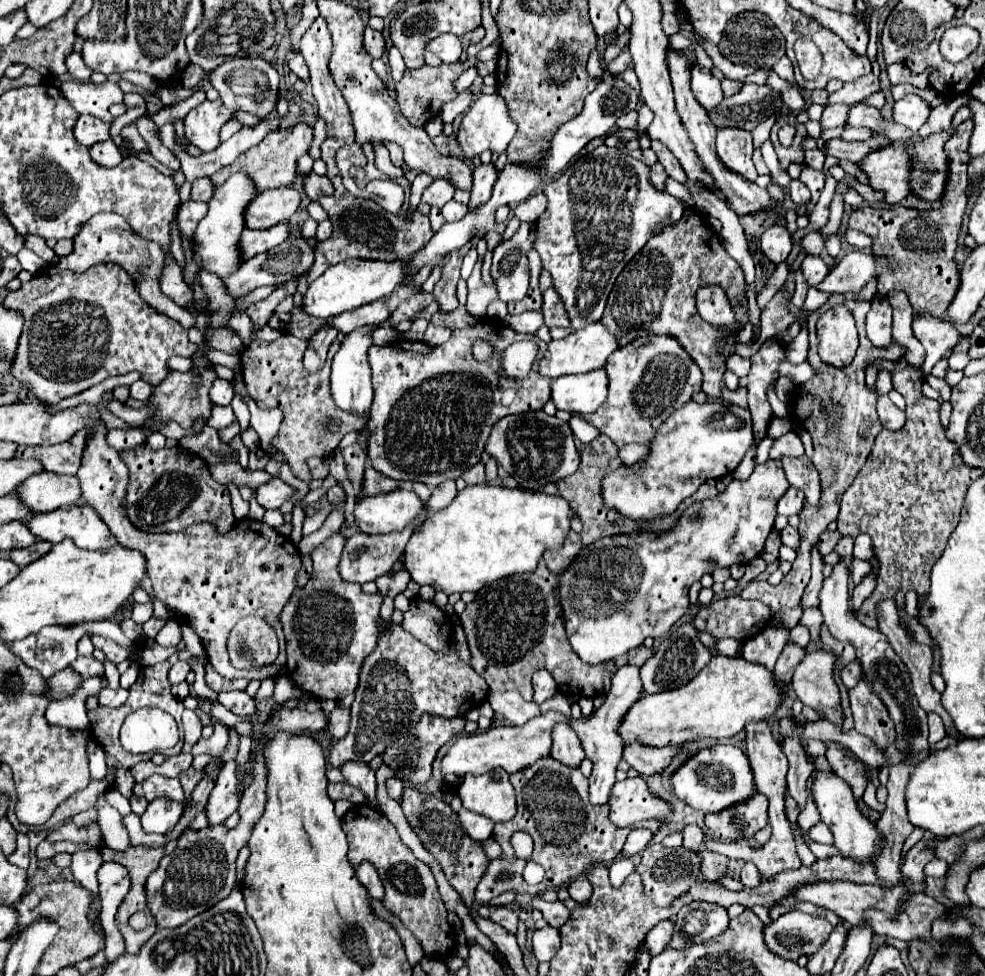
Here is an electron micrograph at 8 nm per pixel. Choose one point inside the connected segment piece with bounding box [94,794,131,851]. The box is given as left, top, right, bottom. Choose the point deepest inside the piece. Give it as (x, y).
(116, 836)

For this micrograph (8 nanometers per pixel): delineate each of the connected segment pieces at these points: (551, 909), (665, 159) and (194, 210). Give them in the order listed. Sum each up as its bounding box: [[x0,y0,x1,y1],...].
[[534,897,568,927],[650,141,688,183],[176,201,208,239]]

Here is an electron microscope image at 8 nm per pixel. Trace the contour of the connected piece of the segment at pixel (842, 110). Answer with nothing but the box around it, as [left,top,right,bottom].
[822,105,848,129]

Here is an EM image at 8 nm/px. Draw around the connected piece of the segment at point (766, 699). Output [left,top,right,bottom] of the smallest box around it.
[618,657,786,747]

